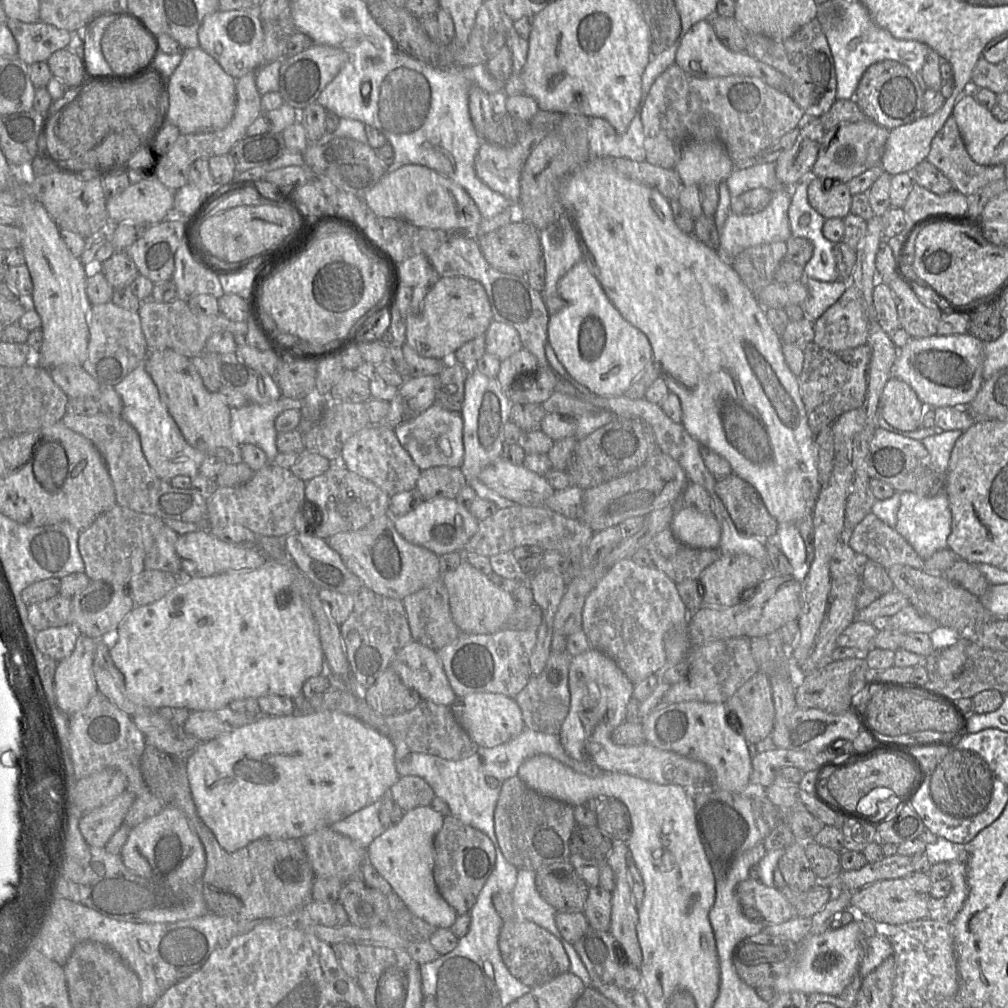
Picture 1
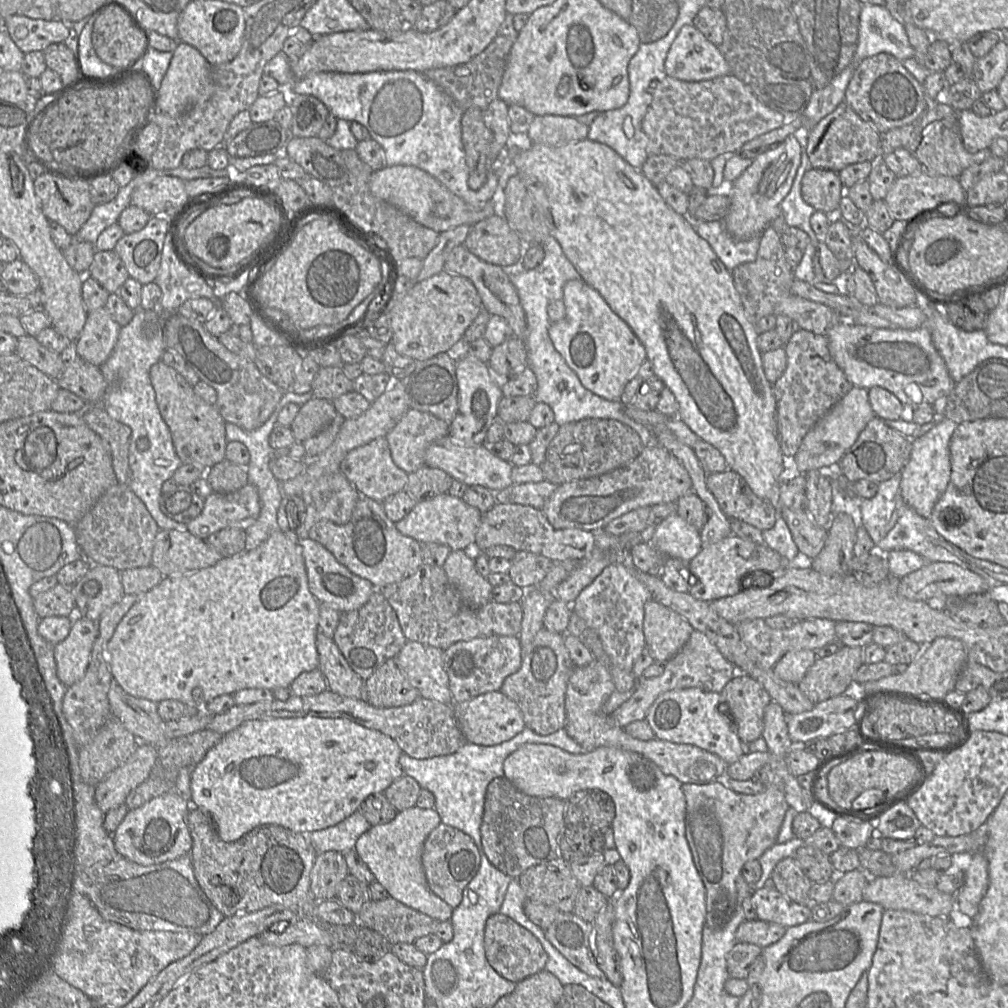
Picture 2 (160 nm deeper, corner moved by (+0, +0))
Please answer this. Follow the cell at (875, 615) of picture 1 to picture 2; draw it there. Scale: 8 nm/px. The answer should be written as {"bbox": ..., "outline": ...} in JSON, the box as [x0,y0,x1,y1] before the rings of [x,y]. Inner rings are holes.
{"bbox":[898,562,989,603],"outline":[[[947,562],[927,563],[898,583],[898,592],[903,597],[928,603],[948,596],[980,595],[989,590],[979,574]]]}

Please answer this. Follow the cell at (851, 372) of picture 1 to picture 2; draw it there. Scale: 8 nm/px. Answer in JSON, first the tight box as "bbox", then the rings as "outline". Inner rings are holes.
{"bbox":[772,329,855,459],"outline":[[[797,329],[783,348],[787,366],[772,388],[777,402],[777,432],[781,451],[787,459],[792,459],[807,432],[855,386],[832,358],[826,335]]]}

